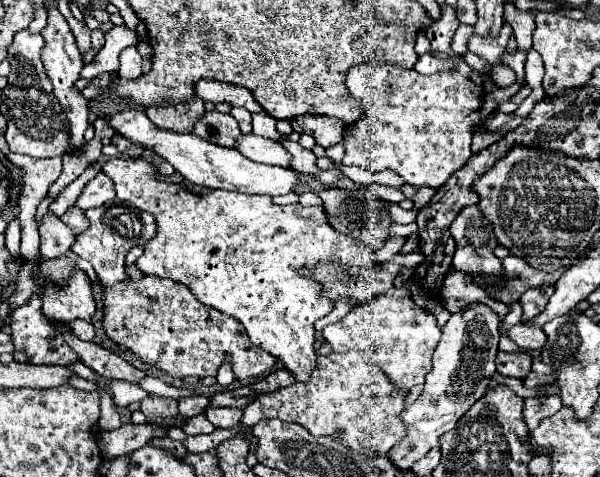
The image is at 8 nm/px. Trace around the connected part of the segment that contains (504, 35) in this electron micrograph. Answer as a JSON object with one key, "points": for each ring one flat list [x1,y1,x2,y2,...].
{"points":[[504,24,498,38,480,38,478,34,474,34,468,40,468,50,484,58,490,66,496,66,496,64,502,64,502,54,506,50,508,38,512,38,512,28,510,24]]}

